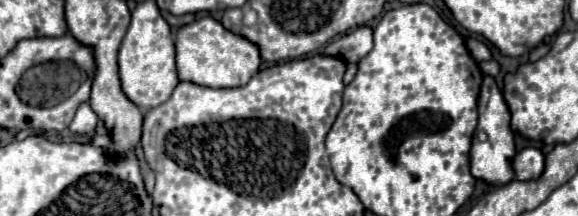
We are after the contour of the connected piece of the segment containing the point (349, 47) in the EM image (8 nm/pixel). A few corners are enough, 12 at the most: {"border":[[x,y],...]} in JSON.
{"border":[[362,25],[330,41],[324,53],[358,63],[372,49]]}

